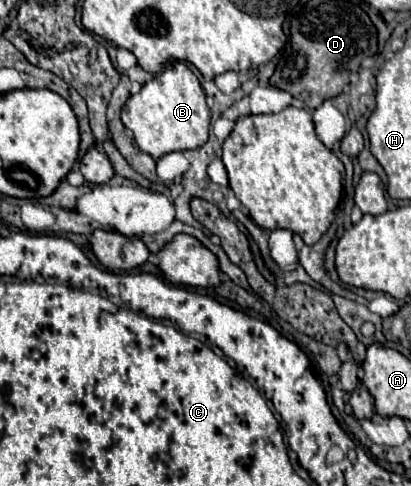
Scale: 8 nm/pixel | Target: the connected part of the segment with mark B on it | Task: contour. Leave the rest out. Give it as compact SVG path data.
M178 61L144 83L142 89L126 101L122 109L122 123L134 133L138 147L158 159L172 151L202 147L208 141L210 109L198 77L184 61Z

